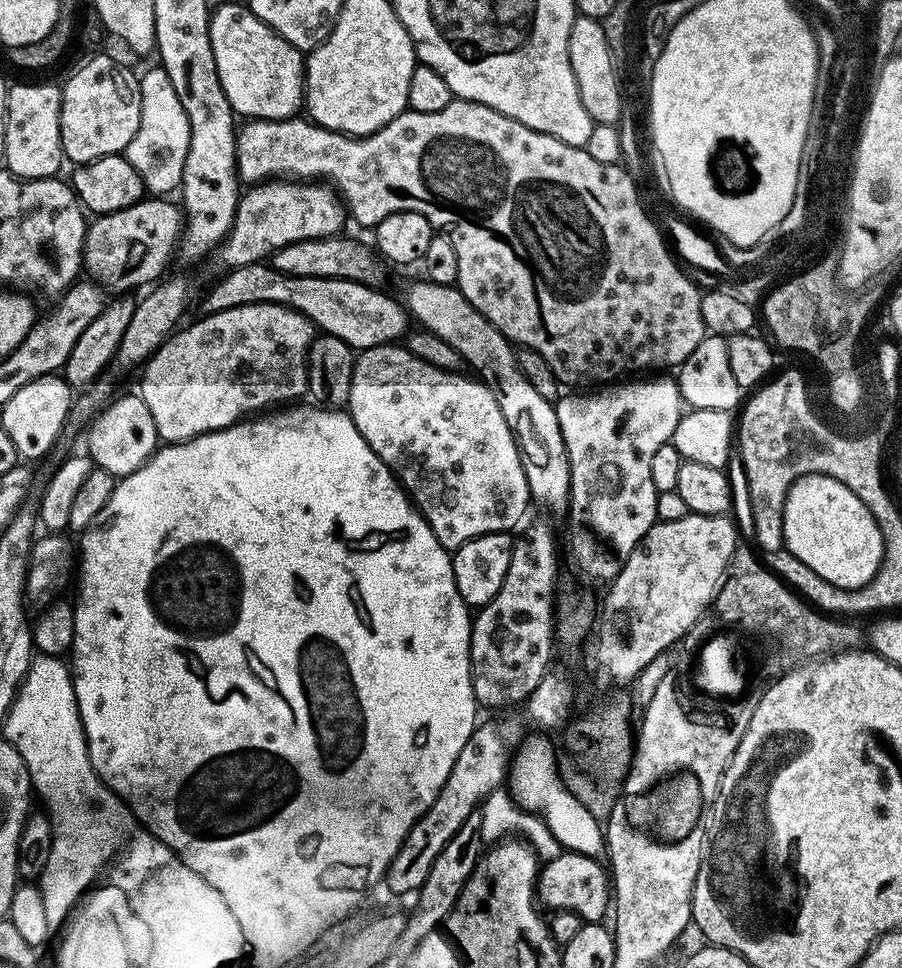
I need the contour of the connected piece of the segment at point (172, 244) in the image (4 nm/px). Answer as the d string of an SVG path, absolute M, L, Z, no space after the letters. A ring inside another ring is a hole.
M145 198L126 210L96 216L93 221L84 233L82 268L101 289L116 292L112 294L128 294L139 284L159 281L167 273L164 271L172 256L174 260L177 255L184 227L181 205L171 204L168 198Z

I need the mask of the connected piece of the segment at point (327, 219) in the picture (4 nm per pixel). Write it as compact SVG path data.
M273 178L253 184L241 195L232 229L218 249L218 257L231 270L267 261L282 246L303 240L335 236L346 221L344 201L323 182L293 182Z

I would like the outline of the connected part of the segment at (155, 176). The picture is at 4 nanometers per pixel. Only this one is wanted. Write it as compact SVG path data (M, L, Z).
M153 66L148 73L140 76L140 93L142 94L142 118L138 134L128 143L126 155L130 166L138 170L140 181L152 194L168 194L175 189L182 178L182 166L190 146L190 126L178 94L170 86L163 68Z

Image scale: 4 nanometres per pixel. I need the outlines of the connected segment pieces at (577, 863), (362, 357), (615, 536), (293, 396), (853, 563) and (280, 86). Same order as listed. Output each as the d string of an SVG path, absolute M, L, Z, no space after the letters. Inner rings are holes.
M561 851L559 856L547 861L538 872L538 896L552 907L552 910L561 912L576 912L584 922L600 922L605 919L604 915L609 915L610 905L614 900L614 884L610 879L610 872L607 867L600 865L601 861L597 857L588 857L586 854Z
M380 344L376 348L363 349L356 356L354 374L350 382L350 398L346 405L346 411L352 417L354 426L358 426L362 438L366 438L366 442L372 447L374 454L378 454L378 458L382 458L384 465L395 474L412 503L424 515L424 521L428 523L430 530L434 530L438 542L442 547L449 550L461 548L463 544L478 538L482 534L490 534L491 532L511 533L512 527L523 518L524 511L527 510L528 504L530 505L530 493L520 457L517 433L512 432L506 418L502 418L502 410L498 406L494 394L484 385L484 381L473 378L471 375L468 375L469 377L460 375L459 371L438 370L434 366L422 362L414 354L410 354L407 347Z
M660 374L657 380L644 380L648 378L632 378L629 384L625 382L613 382L607 386L597 387L595 390L576 390L573 396L567 394L561 395L555 401L556 413L558 414L558 426L562 426L562 438L566 442L566 454L570 462L570 486L572 494L568 501L568 511L566 519L568 519L568 548L572 551L572 560L576 563L576 568L588 580L593 580L596 584L607 585L616 579L616 575L620 572L622 561L630 555L638 546L638 542L643 536L651 530L652 525L657 523L656 518L656 487L654 486L654 478L650 478L650 461L654 459L654 454L658 450L658 446L669 443L674 434L674 430L678 426L682 415L682 401L680 399L680 385L675 379L672 380L671 375Z
M251 304L203 318L169 336L142 368L144 377L140 380L138 395L154 418L157 437L169 444L180 444L207 432L228 428L249 414L299 401L299 396L303 397L308 390L308 346L314 339L314 325L301 312L284 304Z
M822 474L800 476L788 491L784 503L784 548L794 558L806 562L814 574L839 588L864 588L872 583L884 562L884 539L879 522L846 485Z
M240 4L222 5L217 12L215 9L211 13L208 22L222 90L226 90L226 98L237 117L254 120L293 119L304 102L305 53L290 46L286 38L257 18L251 8Z

